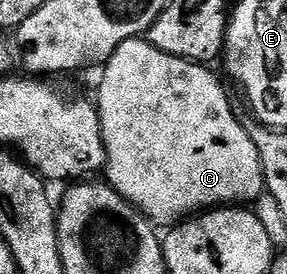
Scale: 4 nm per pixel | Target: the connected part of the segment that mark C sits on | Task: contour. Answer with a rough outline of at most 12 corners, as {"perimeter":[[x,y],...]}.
{"perimeter":[[119,44],[104,177],[158,227],[265,190],[200,62]]}

